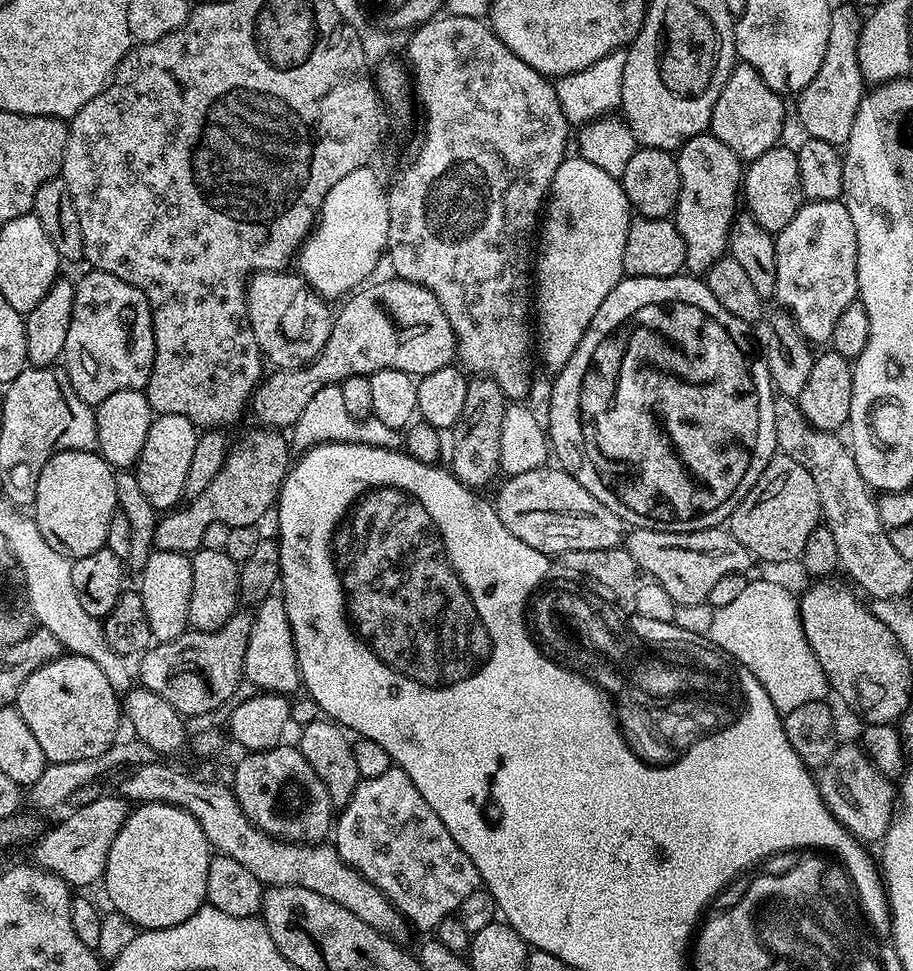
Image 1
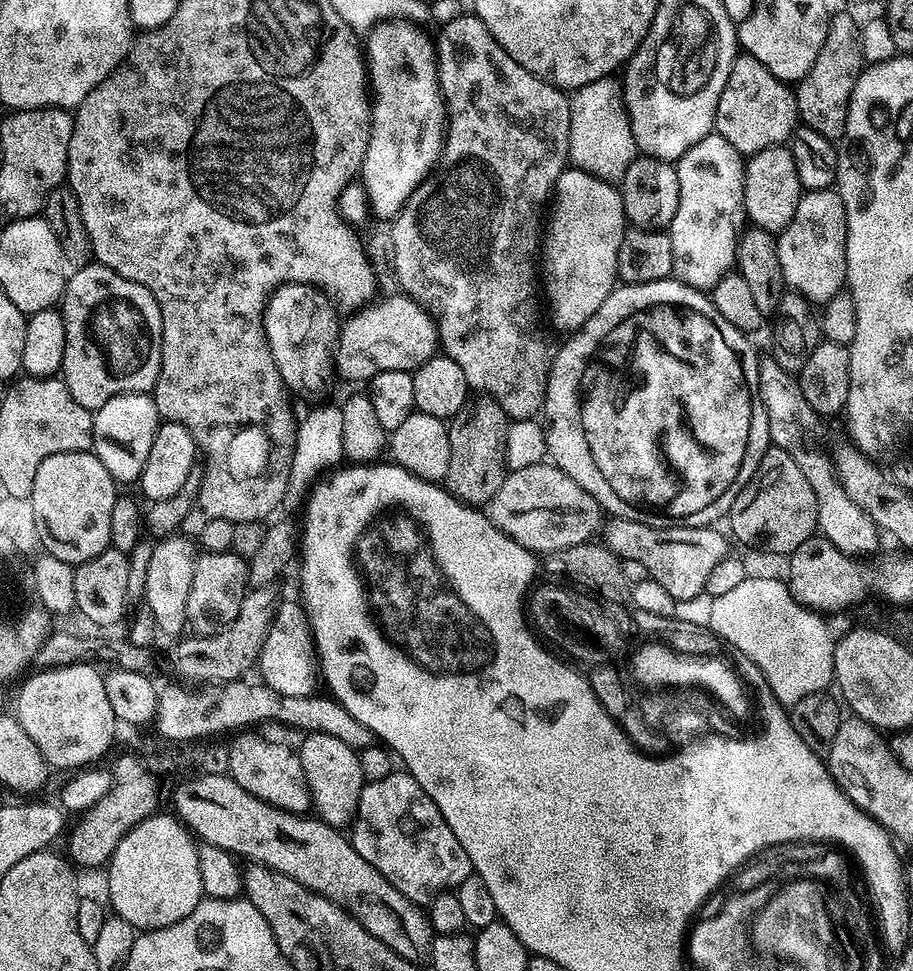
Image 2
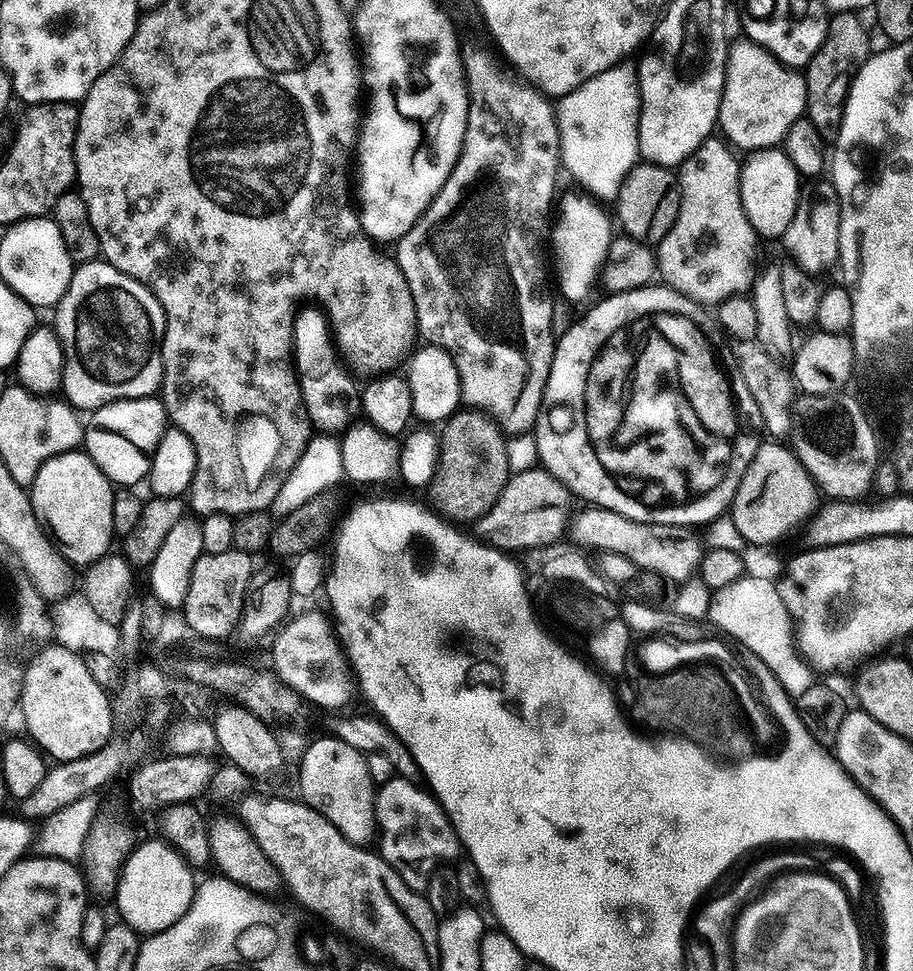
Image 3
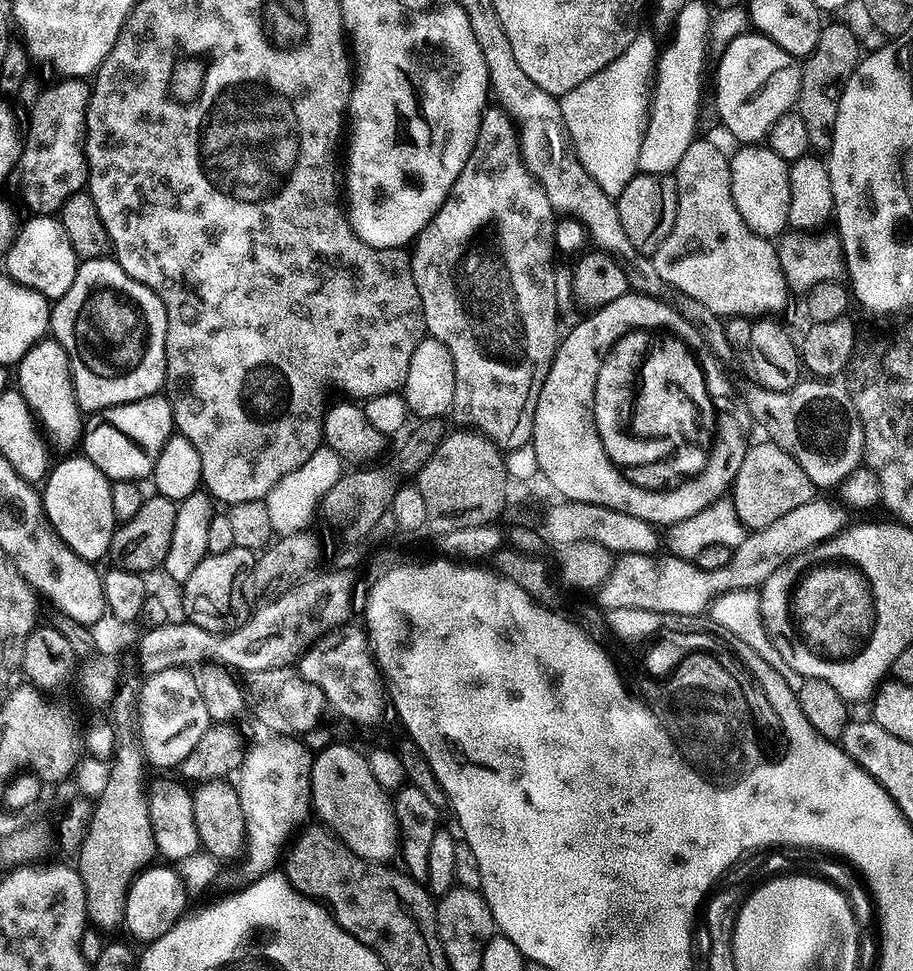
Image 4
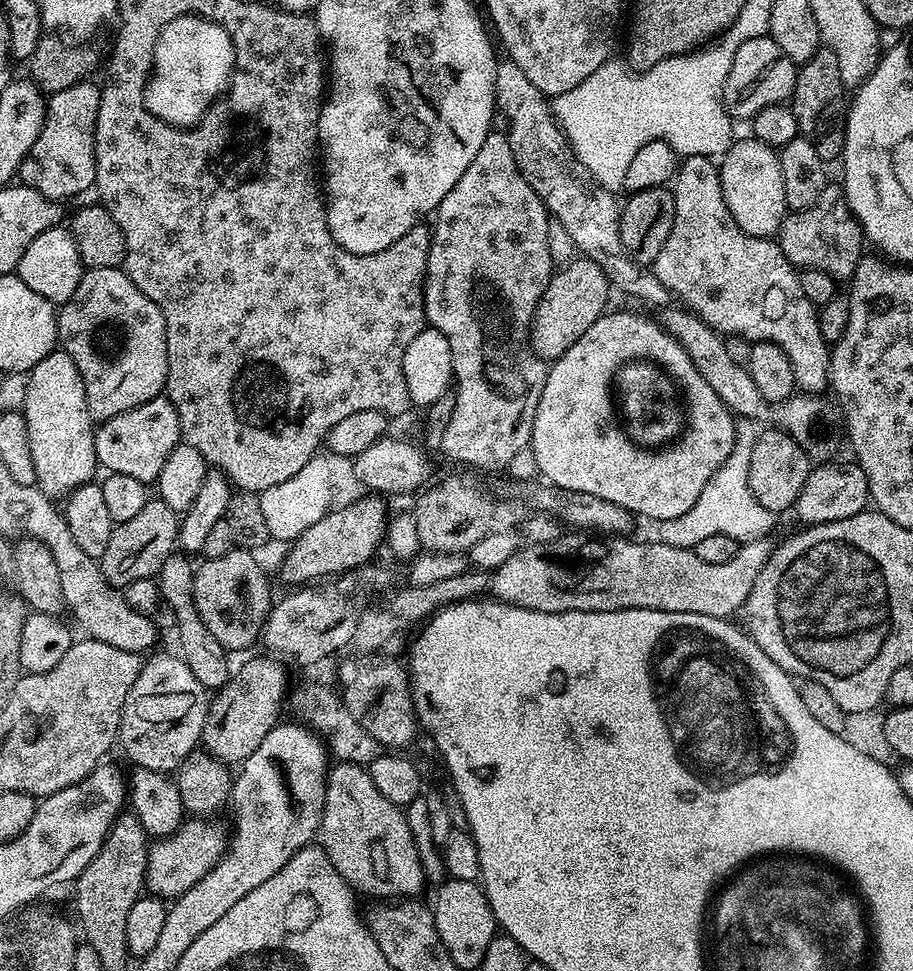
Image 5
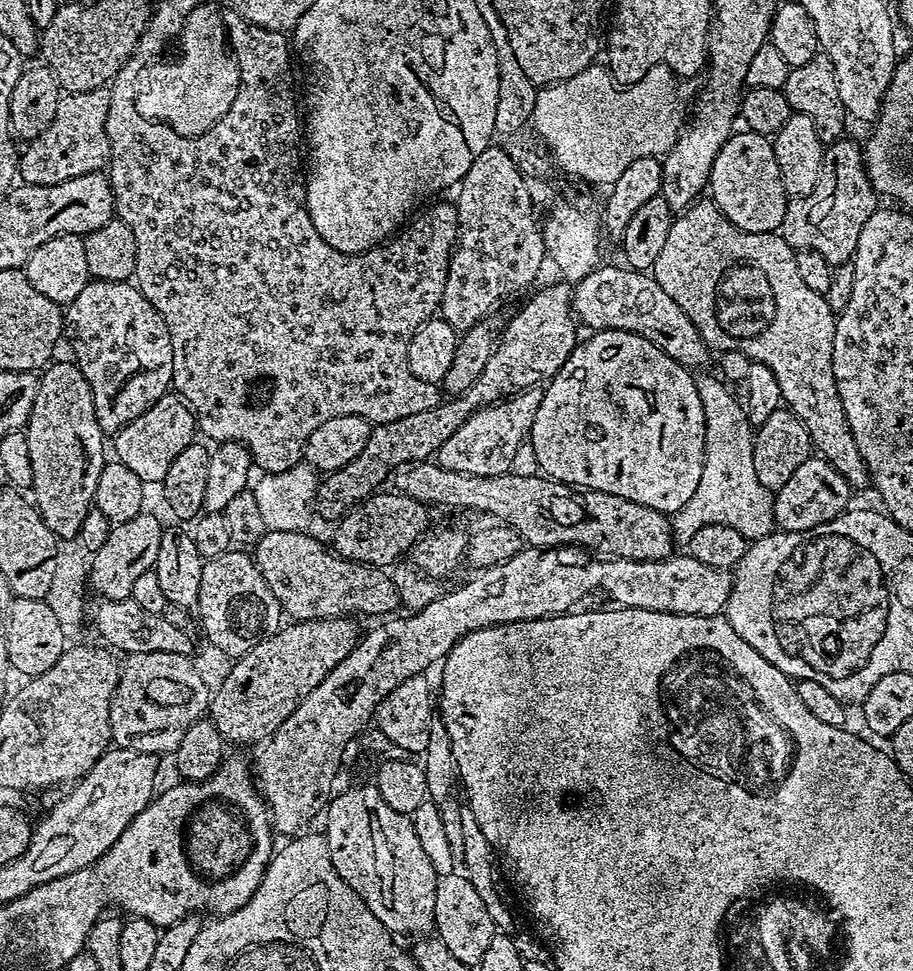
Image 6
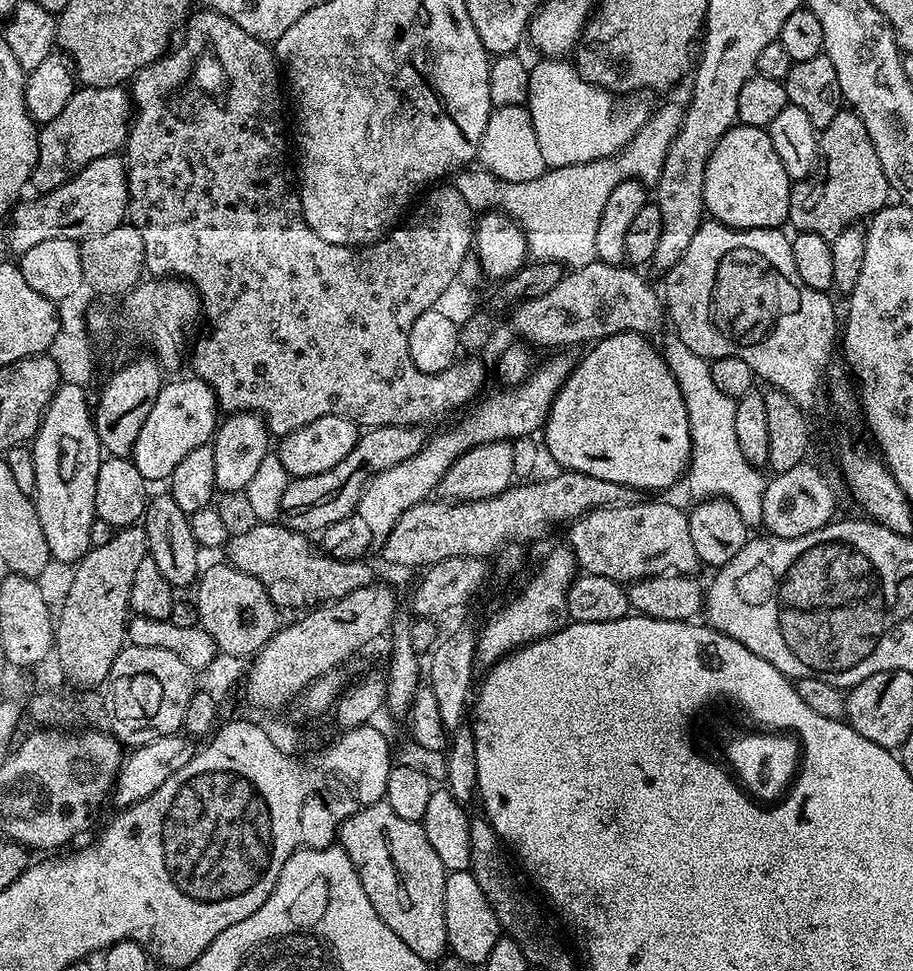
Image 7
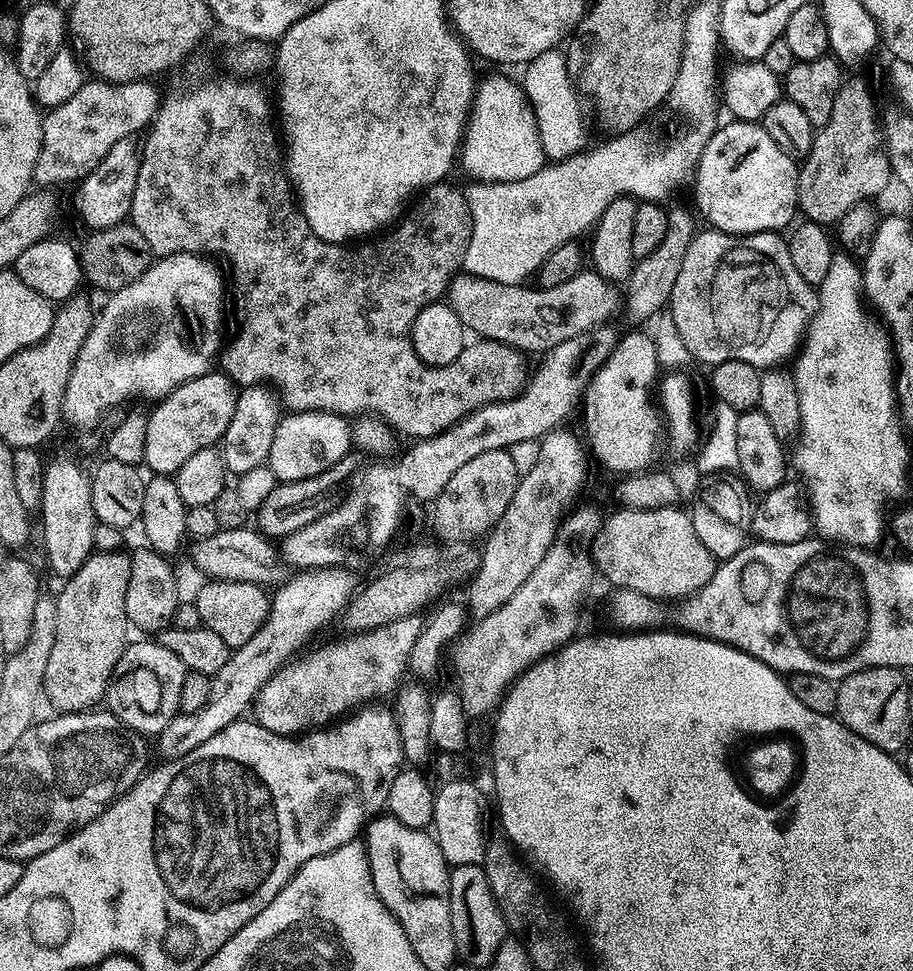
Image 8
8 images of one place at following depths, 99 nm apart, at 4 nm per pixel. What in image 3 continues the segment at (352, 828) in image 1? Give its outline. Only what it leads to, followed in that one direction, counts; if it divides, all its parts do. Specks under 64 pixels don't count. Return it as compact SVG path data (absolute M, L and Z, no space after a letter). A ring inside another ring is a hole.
M393 778L377 787L376 825L380 856L398 873L402 882L406 882L406 886L418 893L425 891L436 868L461 855L461 842L444 813L444 807L417 781Z

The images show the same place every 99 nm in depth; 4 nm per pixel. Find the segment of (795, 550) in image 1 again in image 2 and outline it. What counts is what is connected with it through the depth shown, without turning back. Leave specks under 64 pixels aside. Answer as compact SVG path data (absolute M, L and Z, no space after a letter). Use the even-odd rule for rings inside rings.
M770 446L762 462L758 462L758 470L750 482L746 482L738 498L734 498L726 520L732 523L731 535L736 535L746 547L761 548L764 552L787 557L814 535L818 528L817 518L818 502L814 490L810 482L806 482L798 462L794 462L786 450Z

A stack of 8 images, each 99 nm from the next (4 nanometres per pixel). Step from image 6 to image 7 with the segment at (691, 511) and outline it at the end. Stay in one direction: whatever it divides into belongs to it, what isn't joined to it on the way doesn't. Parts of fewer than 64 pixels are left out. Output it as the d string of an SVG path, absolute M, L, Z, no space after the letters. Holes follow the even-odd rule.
M675 334L669 335L664 348L662 344L662 355L686 402L692 440L692 457L686 481L691 494L696 500L729 500L749 527L761 525L762 494L766 480L761 476L763 473L742 455L735 435L735 399L721 392L715 385L710 373L711 363L694 354Z

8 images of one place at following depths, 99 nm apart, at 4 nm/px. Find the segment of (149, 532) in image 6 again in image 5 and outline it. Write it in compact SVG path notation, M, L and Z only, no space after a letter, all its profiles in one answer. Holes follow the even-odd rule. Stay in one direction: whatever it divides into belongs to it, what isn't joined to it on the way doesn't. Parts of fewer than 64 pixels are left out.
M150 498L146 506L142 506L141 512L134 514L134 518L113 527L106 554L98 557L100 569L112 587L121 590L135 580L151 580L159 573L166 558L177 551L179 535L178 513L170 510L170 506L159 498Z

